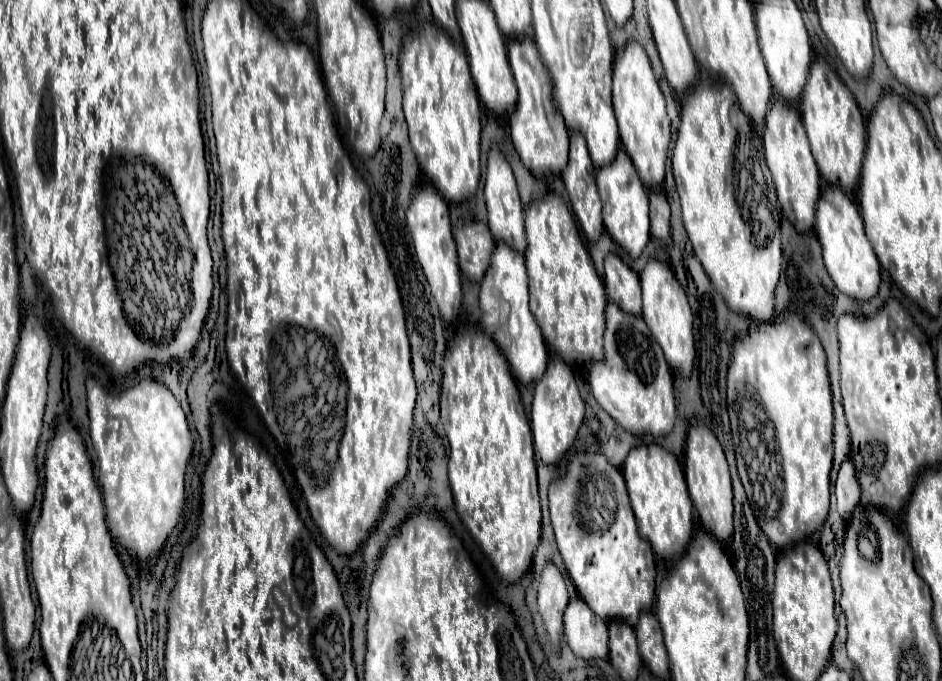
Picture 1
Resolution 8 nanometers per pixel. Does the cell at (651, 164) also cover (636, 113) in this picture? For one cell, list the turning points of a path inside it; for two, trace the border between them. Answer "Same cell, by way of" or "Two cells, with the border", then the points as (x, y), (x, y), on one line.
Same cell, by way of (654, 163)

